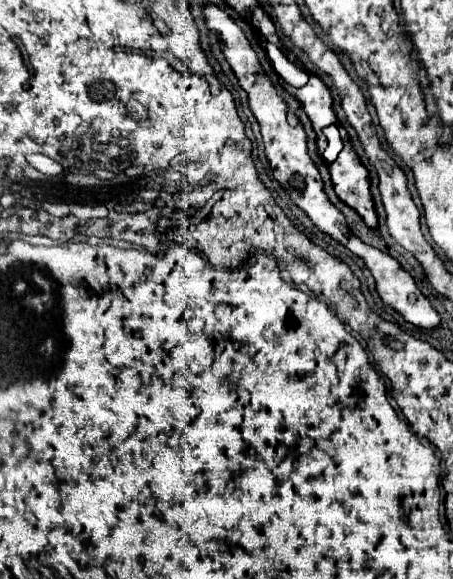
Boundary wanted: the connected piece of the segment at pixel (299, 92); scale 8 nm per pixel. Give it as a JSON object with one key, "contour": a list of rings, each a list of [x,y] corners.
{"contour":[[[312,74],[310,80],[308,80],[308,86],[304,86],[304,88],[286,86],[286,90],[302,102],[306,114],[312,120],[314,132],[318,134],[316,146],[318,146],[320,152],[324,152],[326,150],[326,136],[322,134],[322,128],[338,122],[336,112],[332,108],[332,94],[330,94],[328,86],[316,74]]]}

